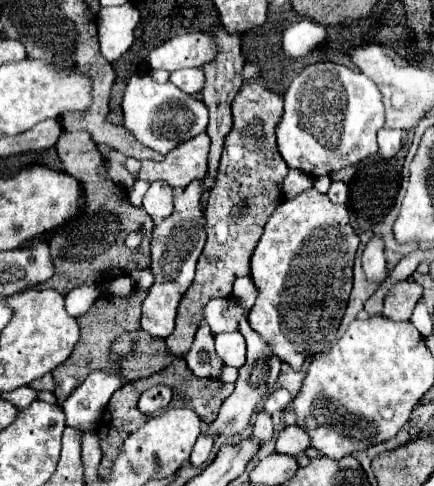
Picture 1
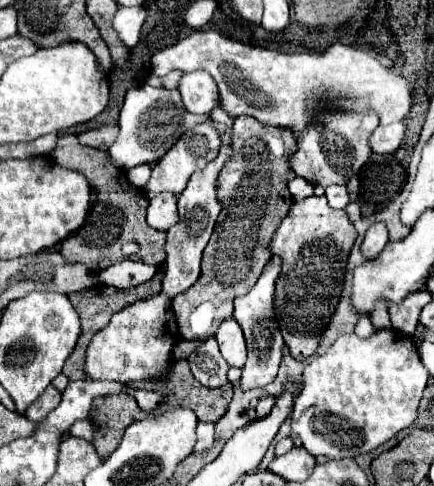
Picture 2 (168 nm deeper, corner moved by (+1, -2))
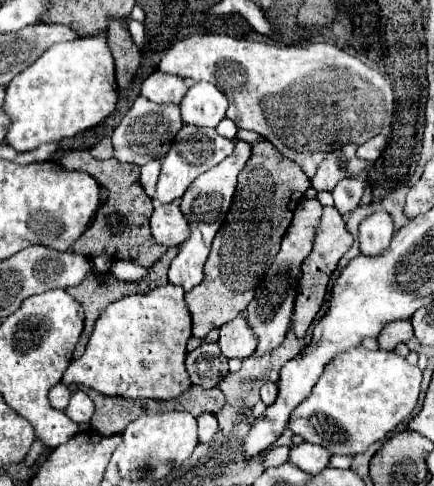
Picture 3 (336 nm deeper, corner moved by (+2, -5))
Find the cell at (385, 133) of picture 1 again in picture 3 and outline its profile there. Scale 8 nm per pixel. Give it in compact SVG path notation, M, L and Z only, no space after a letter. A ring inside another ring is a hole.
M376 135L376 137L372 137L370 141L366 141L364 145L358 147L358 157L364 159L364 161L376 161L382 155L384 147L386 147L386 137Z

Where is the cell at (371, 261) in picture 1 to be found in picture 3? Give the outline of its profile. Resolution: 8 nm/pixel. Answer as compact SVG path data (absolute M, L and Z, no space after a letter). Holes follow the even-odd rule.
M376 211L360 223L360 251L366 255L382 253L394 235L392 217L386 211Z

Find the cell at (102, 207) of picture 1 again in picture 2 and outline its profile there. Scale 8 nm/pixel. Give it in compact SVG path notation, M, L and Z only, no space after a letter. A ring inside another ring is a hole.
M65 134L59 136L59 142L55 146L55 150L51 152L53 160L69 170L77 170L79 174L83 174L89 182L89 186L93 186L95 194L97 194L97 202L93 204L89 216L85 218L83 226L71 234L67 240L61 242L61 254L65 258L65 262L69 264L85 264L89 268L91 274L97 274L117 262L123 260L121 254L121 244L135 240L141 244L139 250L139 262L151 264L151 266L161 266L165 260L165 232L155 230L147 224L145 220L145 210L147 210L147 196L143 194L143 190L137 188L129 188L131 184L127 182L125 170L119 170L117 166L113 166L109 162L109 154L97 148L89 148L79 144L77 136L73 134Z

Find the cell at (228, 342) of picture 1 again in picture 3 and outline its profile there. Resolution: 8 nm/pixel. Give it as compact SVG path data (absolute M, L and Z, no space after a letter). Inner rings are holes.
M236 317L220 327L218 343L228 359L230 357L246 359L256 351L258 339L254 337L254 331L250 329L248 321L244 317Z

